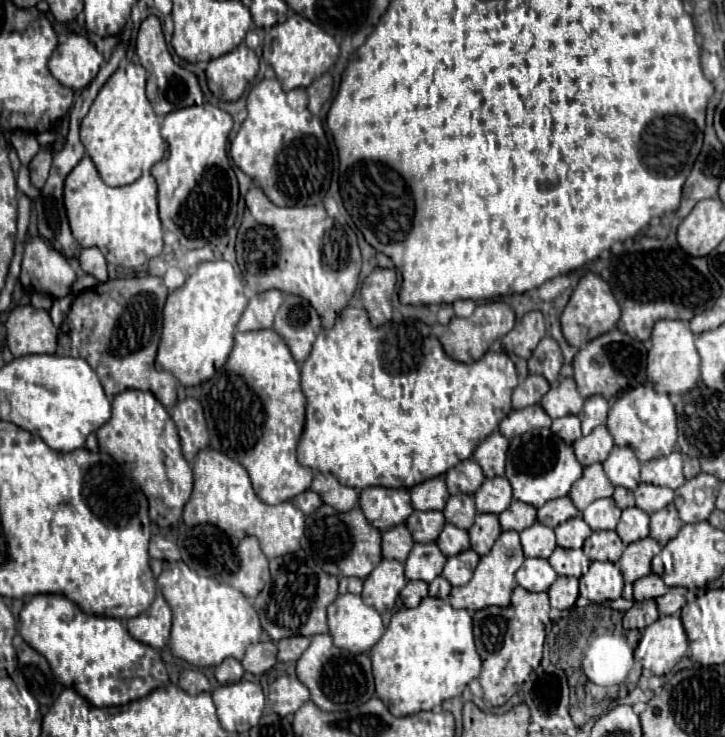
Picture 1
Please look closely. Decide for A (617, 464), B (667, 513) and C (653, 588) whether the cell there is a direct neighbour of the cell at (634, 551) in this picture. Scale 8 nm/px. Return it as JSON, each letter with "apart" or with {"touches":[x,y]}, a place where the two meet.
{"A":"apart","B":{"touches":[656,540]},"C":{"touches":[641,576]}}

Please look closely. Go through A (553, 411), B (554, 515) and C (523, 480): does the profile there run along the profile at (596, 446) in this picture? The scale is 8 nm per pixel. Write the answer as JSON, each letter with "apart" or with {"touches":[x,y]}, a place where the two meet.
{"A":"apart","B":"apart","C":{"touches":[576,457]}}

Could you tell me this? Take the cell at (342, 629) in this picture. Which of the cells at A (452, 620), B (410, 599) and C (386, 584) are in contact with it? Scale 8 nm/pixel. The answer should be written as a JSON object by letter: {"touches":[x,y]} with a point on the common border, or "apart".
{"A":{"touches":[378,639]},"B":"apart","C":{"touches":[370,605]}}

